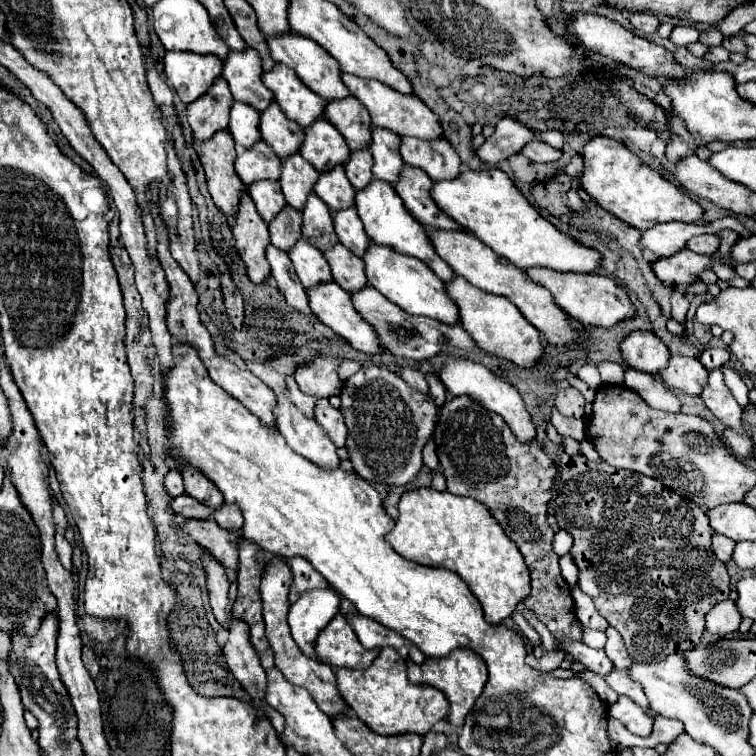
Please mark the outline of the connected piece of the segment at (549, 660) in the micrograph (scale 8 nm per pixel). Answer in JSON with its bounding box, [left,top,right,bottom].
[525,651,566,672]

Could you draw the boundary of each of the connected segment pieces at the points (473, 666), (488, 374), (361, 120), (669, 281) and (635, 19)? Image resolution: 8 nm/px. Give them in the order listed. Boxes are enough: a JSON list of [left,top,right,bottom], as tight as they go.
[[408,650,488,728],[438,358,536,442],[324,96,372,150],[652,248,714,286],[630,14,660,34]]

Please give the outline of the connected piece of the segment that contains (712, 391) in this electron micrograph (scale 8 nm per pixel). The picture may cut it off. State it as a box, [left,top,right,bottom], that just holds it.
[700,370,742,430]

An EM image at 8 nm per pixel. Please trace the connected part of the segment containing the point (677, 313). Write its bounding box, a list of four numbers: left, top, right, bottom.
[672,292,688,324]

